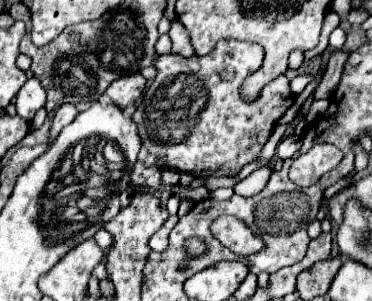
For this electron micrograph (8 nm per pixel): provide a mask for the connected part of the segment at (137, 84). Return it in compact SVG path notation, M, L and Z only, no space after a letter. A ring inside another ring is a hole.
M140 72L132 74L132 76L124 76L116 82L112 82L108 88L106 88L106 96L118 106L118 108L126 108L130 104L134 104L142 92L144 92L144 86L146 86L146 80Z

